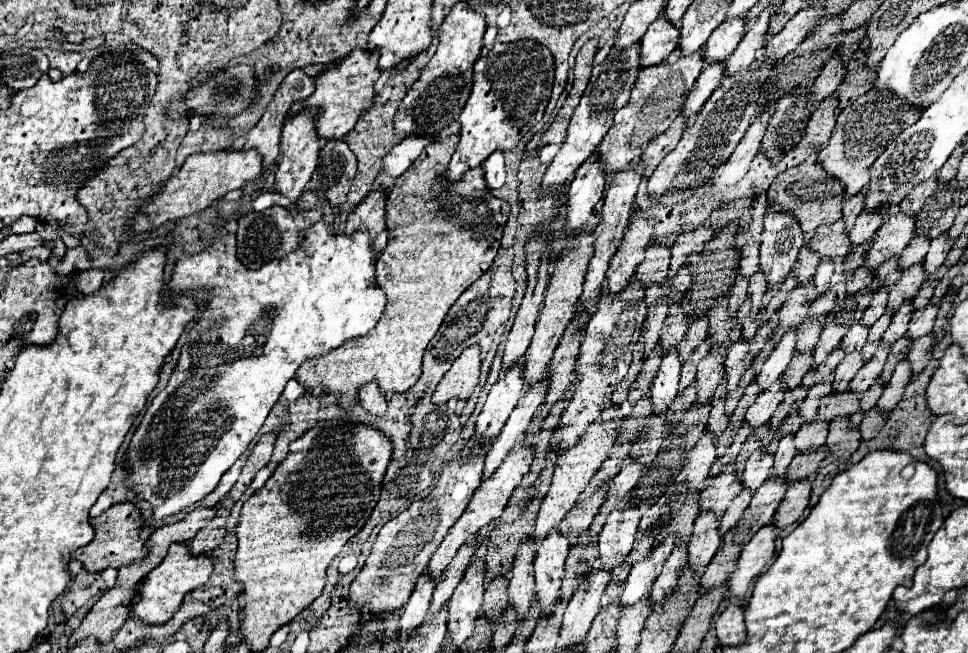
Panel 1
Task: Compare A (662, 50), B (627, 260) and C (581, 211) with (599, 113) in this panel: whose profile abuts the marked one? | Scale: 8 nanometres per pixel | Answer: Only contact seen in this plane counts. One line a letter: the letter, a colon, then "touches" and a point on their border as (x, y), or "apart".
A: touches (640, 55)
B: apart
C: touches (579, 167)

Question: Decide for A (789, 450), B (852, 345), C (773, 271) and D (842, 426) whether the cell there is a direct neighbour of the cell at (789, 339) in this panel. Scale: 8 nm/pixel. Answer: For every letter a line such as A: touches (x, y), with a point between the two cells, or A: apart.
A: apart
B: apart
C: apart
D: apart

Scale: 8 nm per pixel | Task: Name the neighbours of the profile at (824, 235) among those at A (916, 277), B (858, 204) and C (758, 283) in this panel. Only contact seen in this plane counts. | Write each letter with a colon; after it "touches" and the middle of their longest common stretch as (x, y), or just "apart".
A: apart
B: touches (845, 225)
C: apart

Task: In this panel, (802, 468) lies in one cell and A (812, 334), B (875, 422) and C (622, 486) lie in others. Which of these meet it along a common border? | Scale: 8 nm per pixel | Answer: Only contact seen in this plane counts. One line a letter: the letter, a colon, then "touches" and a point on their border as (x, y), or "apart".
A: apart
B: apart
C: apart

